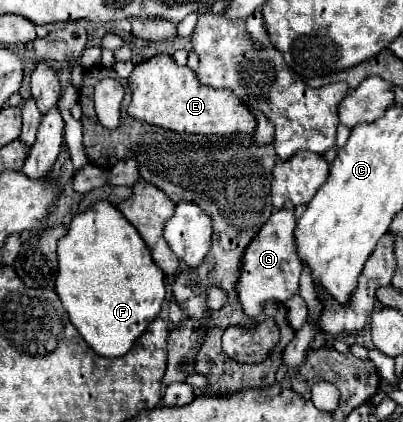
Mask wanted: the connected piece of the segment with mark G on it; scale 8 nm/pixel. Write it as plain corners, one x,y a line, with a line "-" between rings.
290,201
284,203
284,209
274,211
272,217
264,223
260,233
254,237
252,245
248,245
242,261
242,273
238,281
238,297
248,317
256,317
262,309
262,303
268,299
286,301
298,291
298,279
302,271
302,263
294,245
294,205

